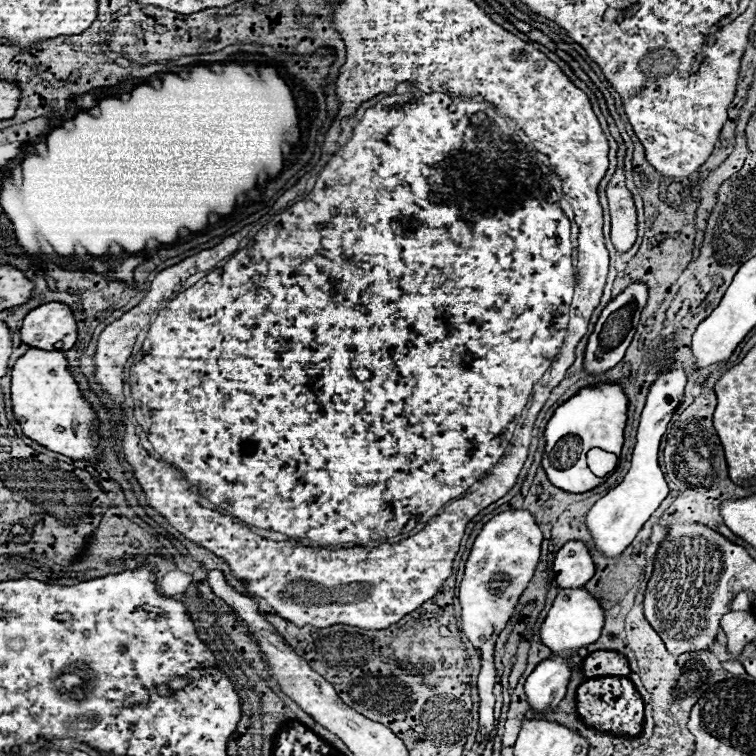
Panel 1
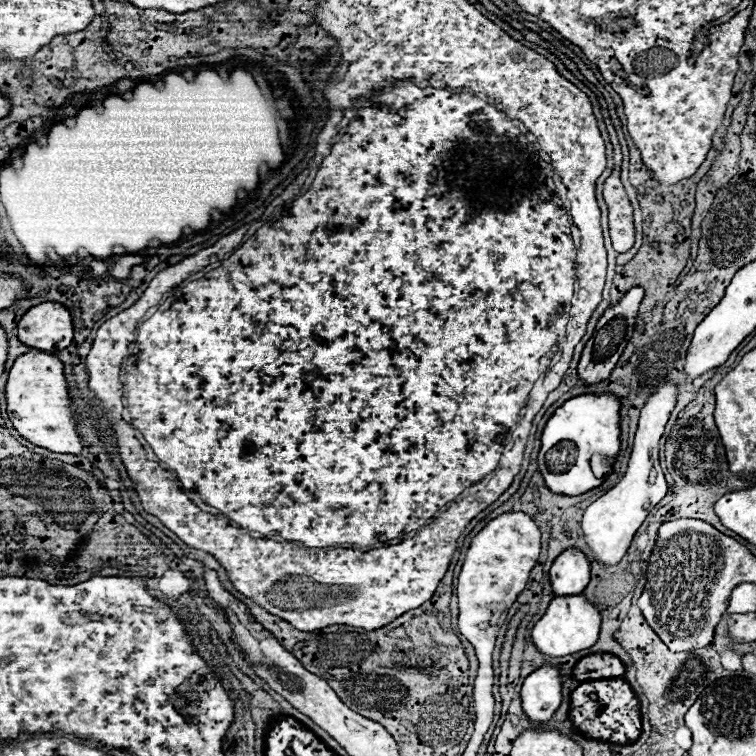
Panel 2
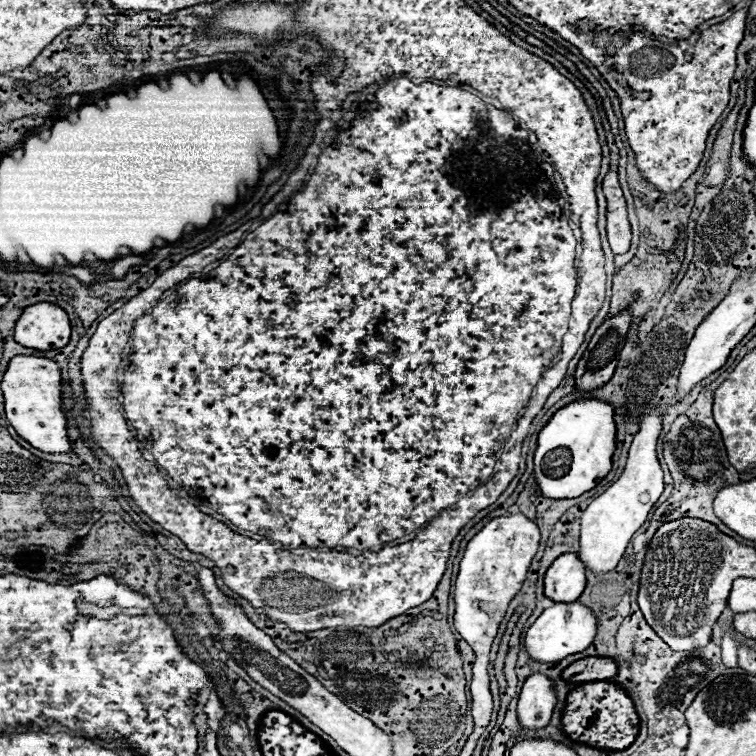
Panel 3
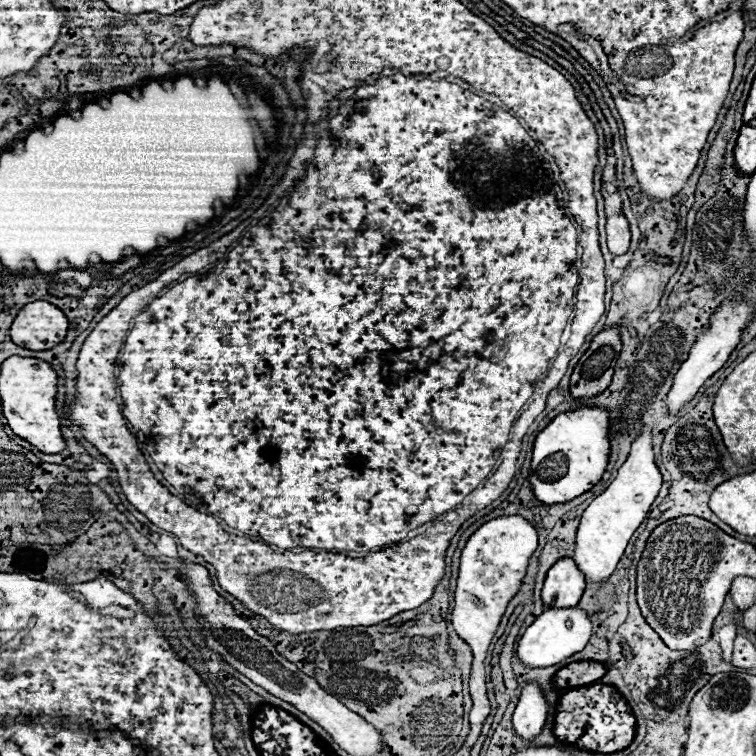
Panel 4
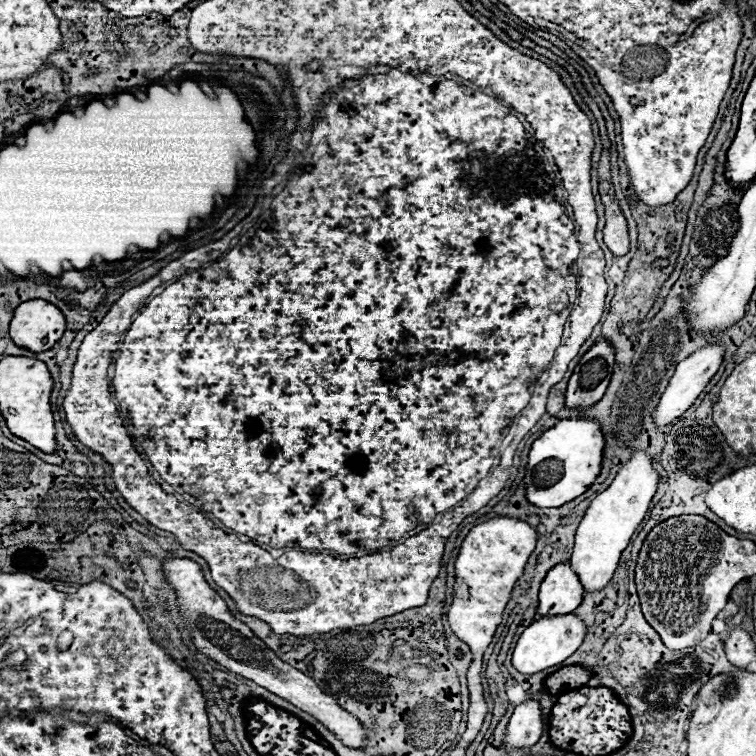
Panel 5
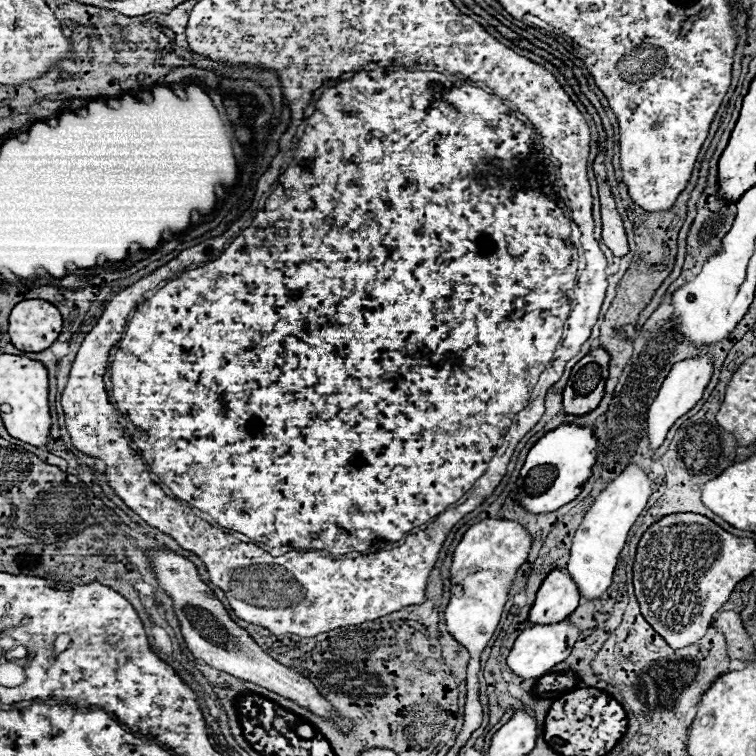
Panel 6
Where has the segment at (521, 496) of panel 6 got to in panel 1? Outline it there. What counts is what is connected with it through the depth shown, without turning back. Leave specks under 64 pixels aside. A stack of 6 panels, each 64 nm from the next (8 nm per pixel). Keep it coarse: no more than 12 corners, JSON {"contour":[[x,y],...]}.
{"contour":[[618,384],[582,388],[544,430],[542,468],[582,494],[604,482],[590,448],[620,456],[628,400]]}

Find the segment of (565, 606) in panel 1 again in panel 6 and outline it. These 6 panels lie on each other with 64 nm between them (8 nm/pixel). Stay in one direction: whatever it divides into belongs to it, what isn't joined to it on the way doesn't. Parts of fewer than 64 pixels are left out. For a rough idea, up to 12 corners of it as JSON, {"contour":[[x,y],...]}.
{"contour":[[530,626],[506,658],[512,674],[538,680],[570,656],[578,628]]}

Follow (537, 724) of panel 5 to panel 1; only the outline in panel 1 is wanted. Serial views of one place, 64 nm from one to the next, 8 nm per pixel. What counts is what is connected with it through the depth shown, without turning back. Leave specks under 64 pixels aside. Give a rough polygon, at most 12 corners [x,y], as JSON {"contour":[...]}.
{"contour":[[552,654],[526,678],[536,716],[560,704],[572,674],[566,656]]}

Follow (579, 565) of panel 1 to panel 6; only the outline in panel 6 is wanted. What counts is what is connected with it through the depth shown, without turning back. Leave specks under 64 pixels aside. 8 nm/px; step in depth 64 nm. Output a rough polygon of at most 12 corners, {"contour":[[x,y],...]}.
{"contour":[[564,570],[542,582],[528,620],[556,624],[578,608]]}

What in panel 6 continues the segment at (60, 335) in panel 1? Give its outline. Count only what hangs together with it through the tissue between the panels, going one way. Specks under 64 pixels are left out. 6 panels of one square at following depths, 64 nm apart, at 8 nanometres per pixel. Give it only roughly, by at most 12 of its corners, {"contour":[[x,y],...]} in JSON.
{"contour":[[24,300],[10,314],[10,342],[42,352],[62,332],[46,300]]}

